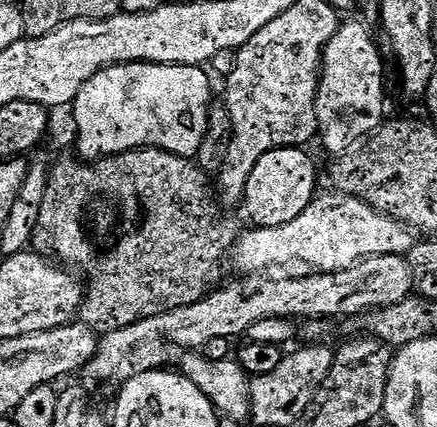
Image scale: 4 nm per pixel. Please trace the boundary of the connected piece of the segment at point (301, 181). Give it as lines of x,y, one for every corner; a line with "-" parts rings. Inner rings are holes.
278,147
265,153
253,173
249,173
249,185
243,190
242,206
255,227
280,227
293,221
310,205
317,194
315,188
315,163
301,147

